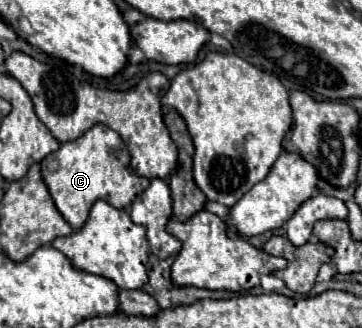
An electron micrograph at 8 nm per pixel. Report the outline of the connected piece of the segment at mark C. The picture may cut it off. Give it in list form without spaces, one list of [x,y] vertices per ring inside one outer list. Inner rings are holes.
[[[94,125],[82,137],[62,143],[58,151],[46,155],[40,161],[40,171],[56,209],[74,231],[84,225],[90,207],[96,201],[102,199],[116,209],[126,209],[130,207],[132,199],[140,195],[140,191],[144,191],[150,183],[150,179],[132,173],[126,145],[122,143],[120,135],[106,125]]]

